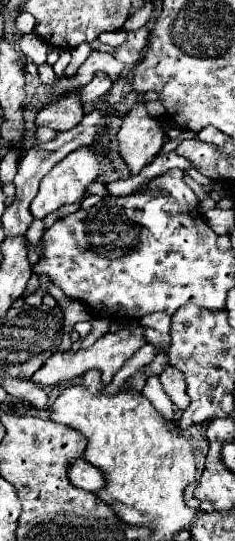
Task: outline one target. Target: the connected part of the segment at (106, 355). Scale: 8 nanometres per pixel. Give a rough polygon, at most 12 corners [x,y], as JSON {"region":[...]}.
{"region":[[143,327],[101,335],[91,347],[55,351],[33,375],[47,387],[89,369],[111,383],[145,345]]}

